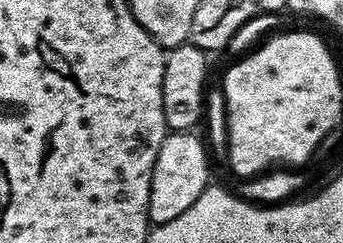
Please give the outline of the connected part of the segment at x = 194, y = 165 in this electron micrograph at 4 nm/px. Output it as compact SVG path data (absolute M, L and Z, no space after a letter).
M193 132L166 133L151 176L150 223L160 224L175 220L175 216L187 212L187 208L191 208L191 204L195 204L206 186L210 185L209 158L205 155L204 144L195 135Z

